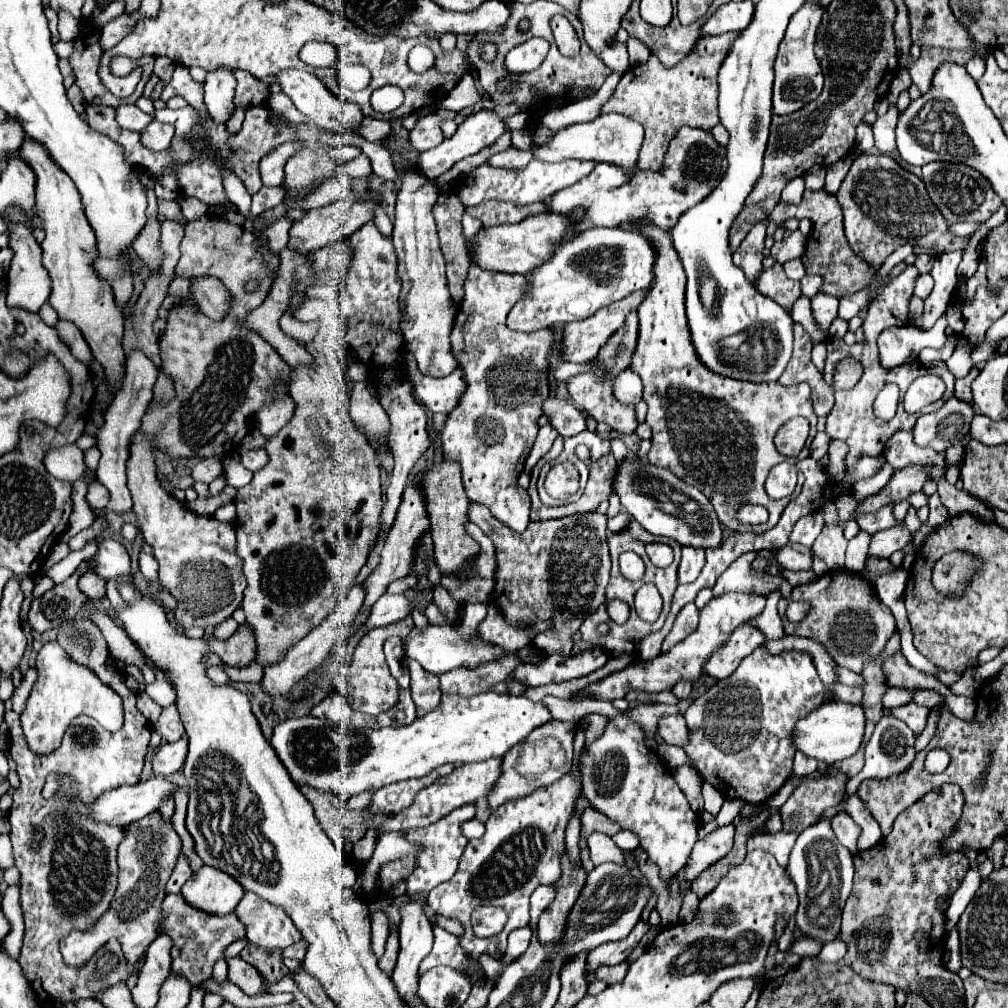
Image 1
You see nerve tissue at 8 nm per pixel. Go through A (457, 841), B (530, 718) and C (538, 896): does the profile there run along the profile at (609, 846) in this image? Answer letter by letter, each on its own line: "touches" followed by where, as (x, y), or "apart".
A: apart
B: apart
C: apart

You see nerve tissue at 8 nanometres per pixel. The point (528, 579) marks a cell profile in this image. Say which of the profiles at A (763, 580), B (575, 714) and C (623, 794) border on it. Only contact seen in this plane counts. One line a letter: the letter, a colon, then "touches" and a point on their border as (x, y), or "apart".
A: apart
B: apart
C: apart

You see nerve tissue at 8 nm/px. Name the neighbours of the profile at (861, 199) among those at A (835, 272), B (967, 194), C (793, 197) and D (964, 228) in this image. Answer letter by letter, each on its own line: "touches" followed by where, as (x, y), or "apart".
A: touches (846, 236)
B: touches (932, 201)
C: apart
D: touches (955, 234)

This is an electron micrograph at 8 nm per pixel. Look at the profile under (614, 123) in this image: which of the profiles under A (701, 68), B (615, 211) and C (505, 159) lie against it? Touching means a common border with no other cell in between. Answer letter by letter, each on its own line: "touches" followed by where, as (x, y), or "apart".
A: touches (638, 123)
B: touches (618, 167)
C: touches (523, 149)

